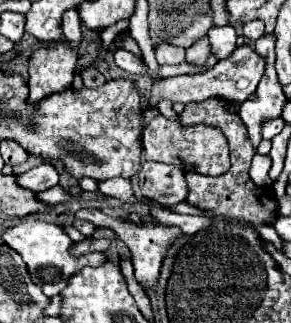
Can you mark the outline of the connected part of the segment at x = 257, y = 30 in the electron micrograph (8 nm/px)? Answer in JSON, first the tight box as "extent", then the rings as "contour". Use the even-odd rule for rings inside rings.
{"extent":[244,21,264,41],"contour":[[[250,21],[244,25],[244,35],[250,39],[250,41],[256,41],[264,35],[264,23],[262,21]]]}

